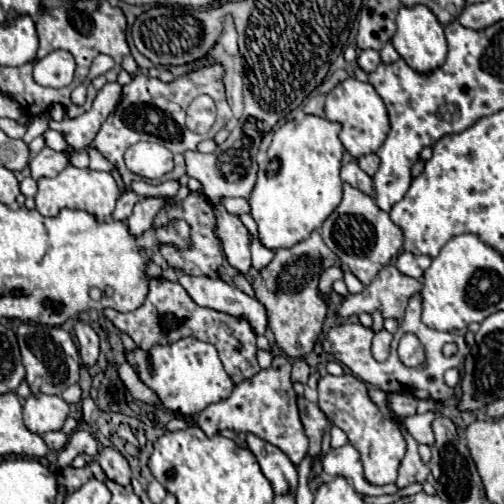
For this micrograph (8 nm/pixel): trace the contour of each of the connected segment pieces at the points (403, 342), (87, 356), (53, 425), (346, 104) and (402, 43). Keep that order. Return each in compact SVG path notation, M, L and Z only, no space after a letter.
M406 333L406 335L400 339L398 355L400 355L400 359L402 359L408 367L420 367L420 365L424 365L424 361L426 361L426 357L424 357L424 345L420 343L420 339L418 339L414 333Z
M76 321L74 325L74 335L78 339L78 349L80 349L80 357L84 365L94 365L98 359L98 335L96 331L90 327L88 321Z
M36 393L24 399L24 425L38 435L62 429L68 417L68 403L58 395Z
M356 77L344 79L326 95L324 111L326 111L328 121L336 121L342 125L340 141L346 147L346 151L356 159L362 155L374 153L384 143L384 139L390 131L384 101L380 101L380 95L376 93L376 89L372 89L372 85L358 81Z
M414 5L414 7L400 7L400 13L396 17L396 33L392 37L392 43L400 57L414 67L420 73L426 73L430 69L436 69L438 65L444 63L446 59L446 37L444 37L444 27L436 19L436 15L426 7L426 5Z

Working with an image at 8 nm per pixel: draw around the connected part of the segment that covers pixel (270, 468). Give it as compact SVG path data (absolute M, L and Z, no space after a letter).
M248 433L246 443L250 451L256 455L262 473L268 477L268 481L274 487L274 493L286 493L286 491L296 491L298 487L298 473L292 461L288 459L286 453L270 445L268 441Z

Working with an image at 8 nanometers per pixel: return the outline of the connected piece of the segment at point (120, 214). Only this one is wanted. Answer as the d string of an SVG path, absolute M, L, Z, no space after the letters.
M124 191L122 197L116 203L116 209L112 213L112 219L114 221L128 221L128 217L132 215L132 209L134 209L136 201L138 201L138 195L134 191Z

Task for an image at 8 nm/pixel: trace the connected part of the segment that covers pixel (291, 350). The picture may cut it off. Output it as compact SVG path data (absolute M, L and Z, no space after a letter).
M312 233L310 239L302 245L294 245L292 249L278 249L272 263L260 271L260 275L254 281L256 299L266 305L270 329L274 331L278 347L292 359L300 359L308 355L322 331L322 323L326 319L326 313L330 307L338 305L344 297L338 293L330 293L328 301L320 297L316 275L320 275L328 267L340 267L336 255L328 251L322 237L318 233Z

